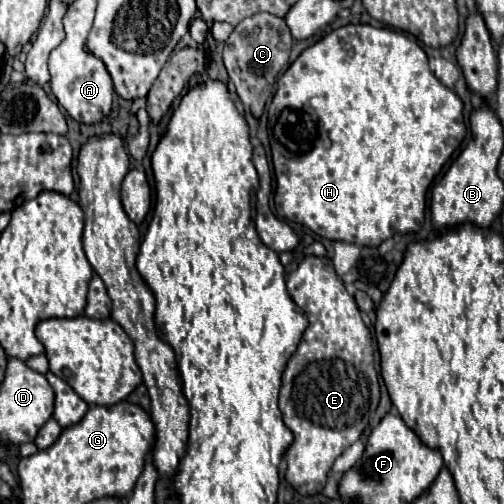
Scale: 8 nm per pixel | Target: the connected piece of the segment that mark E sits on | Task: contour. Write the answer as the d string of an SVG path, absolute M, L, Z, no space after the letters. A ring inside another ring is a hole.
M306 256L302 264L288 276L286 284L292 300L304 310L310 322L302 336L302 342L298 344L298 350L292 354L292 358L286 364L286 370L282 376L282 388L280 388L282 420L286 428L294 434L294 440L284 454L288 464L286 480L302 496L314 496L322 492L334 460L348 446L352 446L366 430L370 422L370 414L372 410L376 410L380 400L380 386L378 386L378 374L372 362L372 354L374 354L372 334L368 326L362 322L360 310L354 298L346 292L342 280L336 276L330 258Z

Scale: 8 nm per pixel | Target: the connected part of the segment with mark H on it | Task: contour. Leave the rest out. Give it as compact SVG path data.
M348 24L328 32L316 44L306 48L290 64L290 68L278 78L278 88L268 108L268 136L270 136L272 164L274 164L274 176L276 176L274 206L278 214L286 220L292 220L310 228L312 232L328 240L342 240L342 242L350 242L358 246L378 246L380 242L384 242L396 232L406 234L406 232L416 232L420 228L424 220L428 186L432 184L440 168L448 162L452 152L464 140L466 126L464 126L460 98L432 74L432 70L428 68L428 58L414 38L387 27Z

